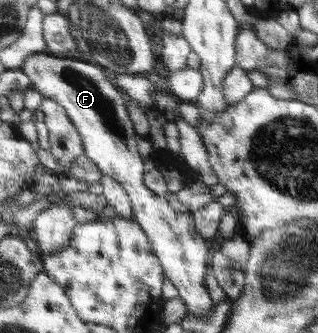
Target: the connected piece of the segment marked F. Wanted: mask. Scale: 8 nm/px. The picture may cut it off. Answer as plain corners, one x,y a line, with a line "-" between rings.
47,53
33,54
28,58
24,58
19,70
24,71
24,74
30,78
32,88
36,92
42,94
44,98
56,101
66,110
68,118
72,121
72,126
76,128
76,132
82,138
85,156
94,161
96,167
102,173
113,177
123,185
123,189
132,203
133,219
151,241
153,252
159,259
163,274
179,291
179,296
186,304
187,313
194,317
209,315
213,308
213,301
208,295
205,277
209,268
208,263
211,260
210,250
206,246
206,240
196,231
195,219
192,213
180,212
170,207
164,196
158,196
144,185
143,177
147,171
144,170
143,158
140,156
136,145
138,135
135,133
133,123
124,105
124,99
120,95
119,87
110,82
106,71
96,62
62,56
51,57

